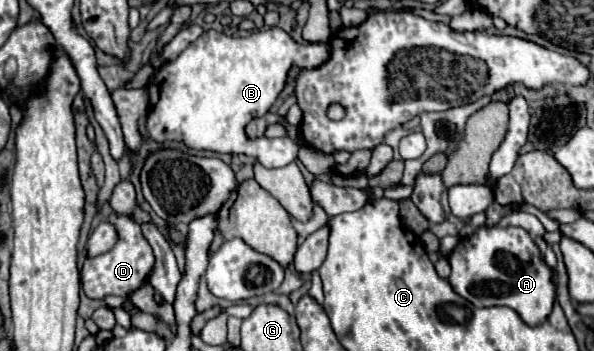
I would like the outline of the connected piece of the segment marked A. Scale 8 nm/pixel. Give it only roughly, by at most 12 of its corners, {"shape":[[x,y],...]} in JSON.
{"shape":[[483,226],[449,256],[453,290],[513,308],[553,308],[551,268],[523,228]]}

